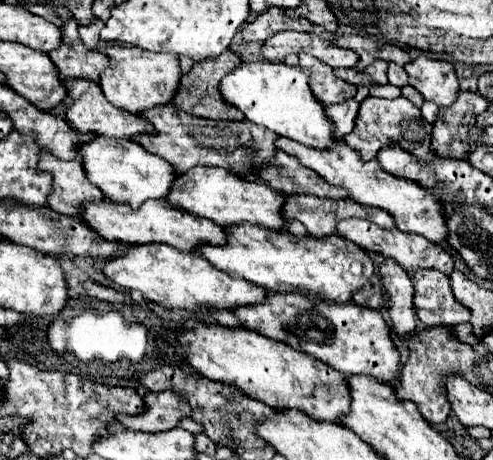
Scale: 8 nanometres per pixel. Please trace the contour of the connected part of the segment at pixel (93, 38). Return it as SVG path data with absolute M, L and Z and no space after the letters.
M96 19L94 22L84 24L84 26L80 26L80 28L78 28L78 32L80 32L80 40L84 42L84 46L86 46L86 48L96 50L96 48L100 48L100 46L106 46L106 44L98 38L103 27L104 23L101 20Z

